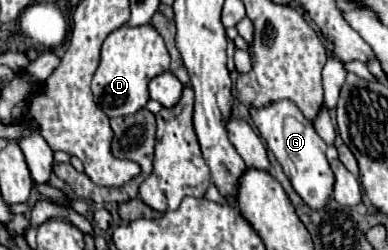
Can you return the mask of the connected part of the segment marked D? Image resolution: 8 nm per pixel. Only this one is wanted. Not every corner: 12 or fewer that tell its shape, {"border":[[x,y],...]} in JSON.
{"border":[[129,24],[103,42],[91,82],[109,118],[135,114],[169,70],[157,28]]}

